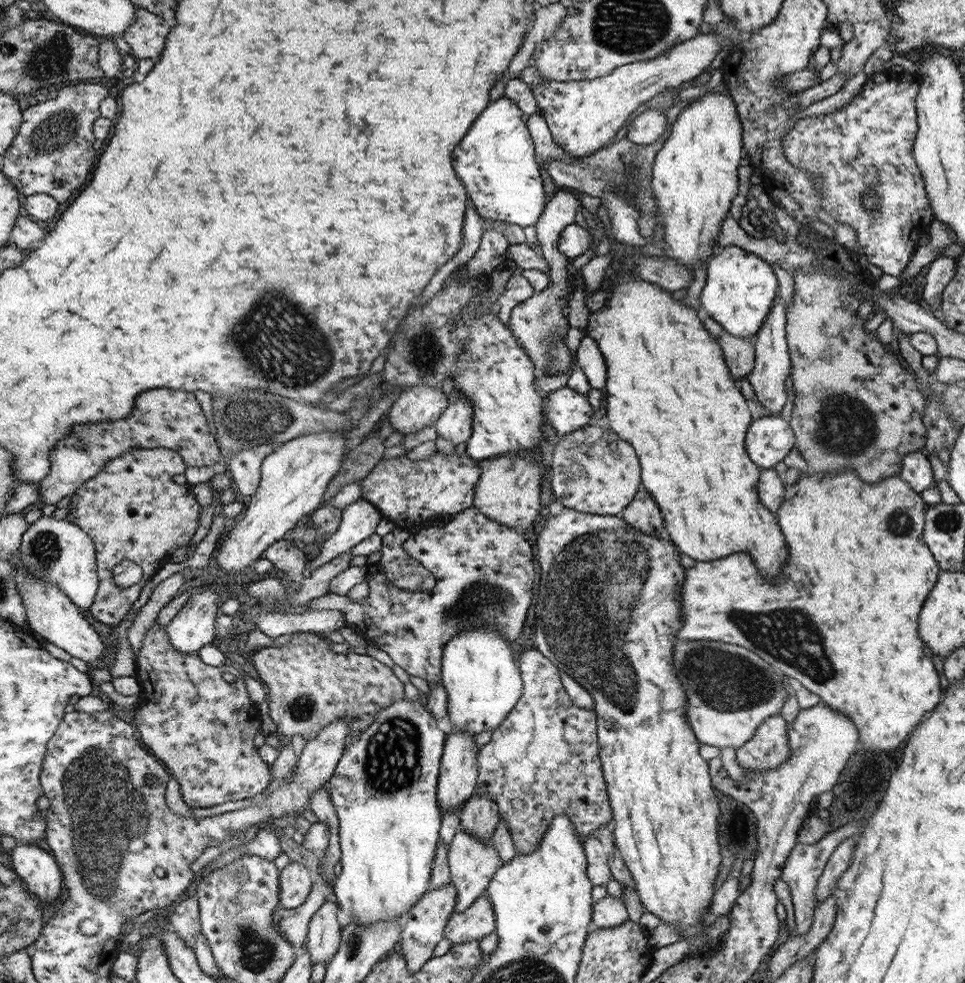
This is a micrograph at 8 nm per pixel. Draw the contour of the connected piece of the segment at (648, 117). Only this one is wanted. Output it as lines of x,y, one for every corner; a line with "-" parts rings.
646,110
640,113
632,123
627,133
627,138
634,144
651,145
658,141
658,138
664,134
668,124
666,111

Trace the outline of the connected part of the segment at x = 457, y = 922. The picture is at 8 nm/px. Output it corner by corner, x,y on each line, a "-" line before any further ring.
481,896
464,912
455,912
447,922
446,938
452,946
466,941
480,941
495,931
497,918
495,908
487,896

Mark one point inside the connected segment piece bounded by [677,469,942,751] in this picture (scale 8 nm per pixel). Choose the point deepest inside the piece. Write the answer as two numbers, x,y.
843,622

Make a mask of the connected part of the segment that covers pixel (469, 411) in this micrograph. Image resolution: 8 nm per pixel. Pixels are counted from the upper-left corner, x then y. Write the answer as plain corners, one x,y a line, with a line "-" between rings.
460,394
460,399
448,405
448,408
435,423
436,431
442,438
447,438
455,445
467,442
470,434
474,432
474,411
471,407
471,400

